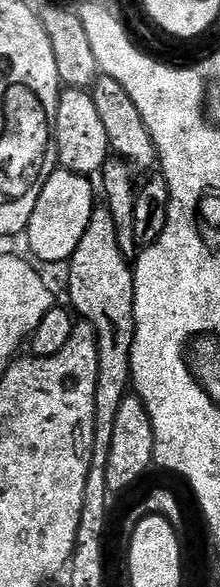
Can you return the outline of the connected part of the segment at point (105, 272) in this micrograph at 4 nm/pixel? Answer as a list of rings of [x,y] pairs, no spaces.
[[[96,208],[89,220],[89,228],[85,228],[85,236],[81,236],[81,244],[77,244],[66,267],[70,309],[82,321],[88,322],[97,336],[99,371],[93,407],[95,443],[91,462],[99,462],[99,466],[106,466],[109,460],[114,420],[131,386],[131,349],[135,335],[134,276],[132,263],[127,263],[127,258],[128,255],[118,246],[113,216],[106,208]]]

